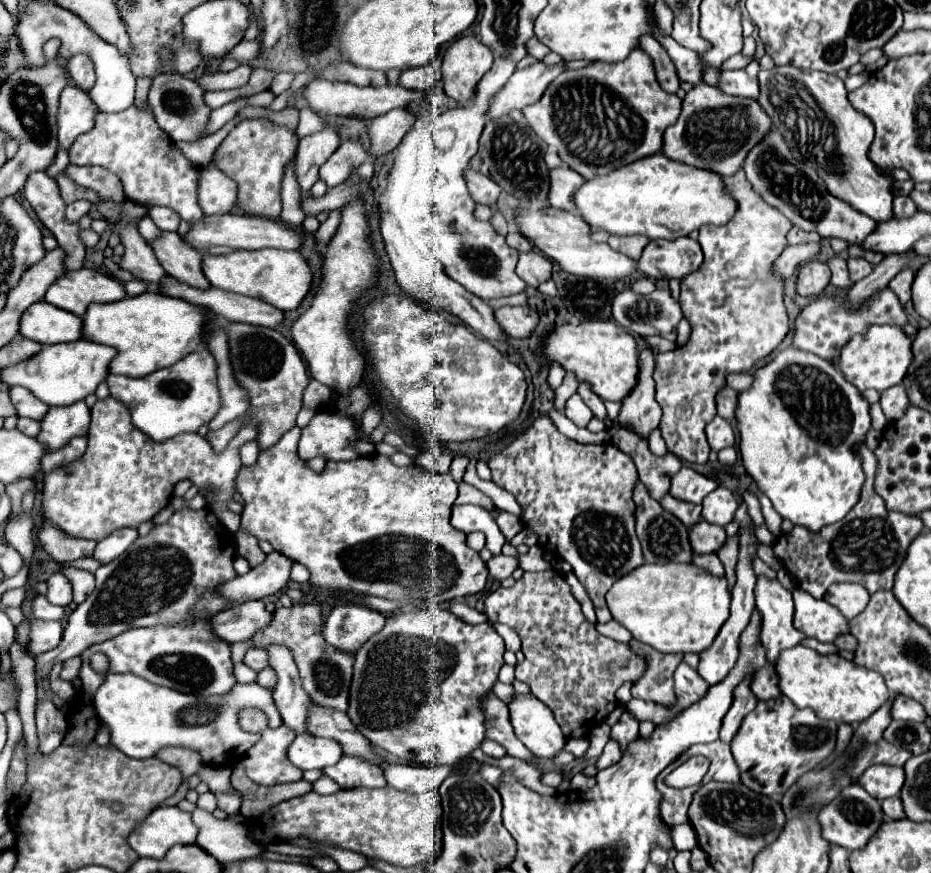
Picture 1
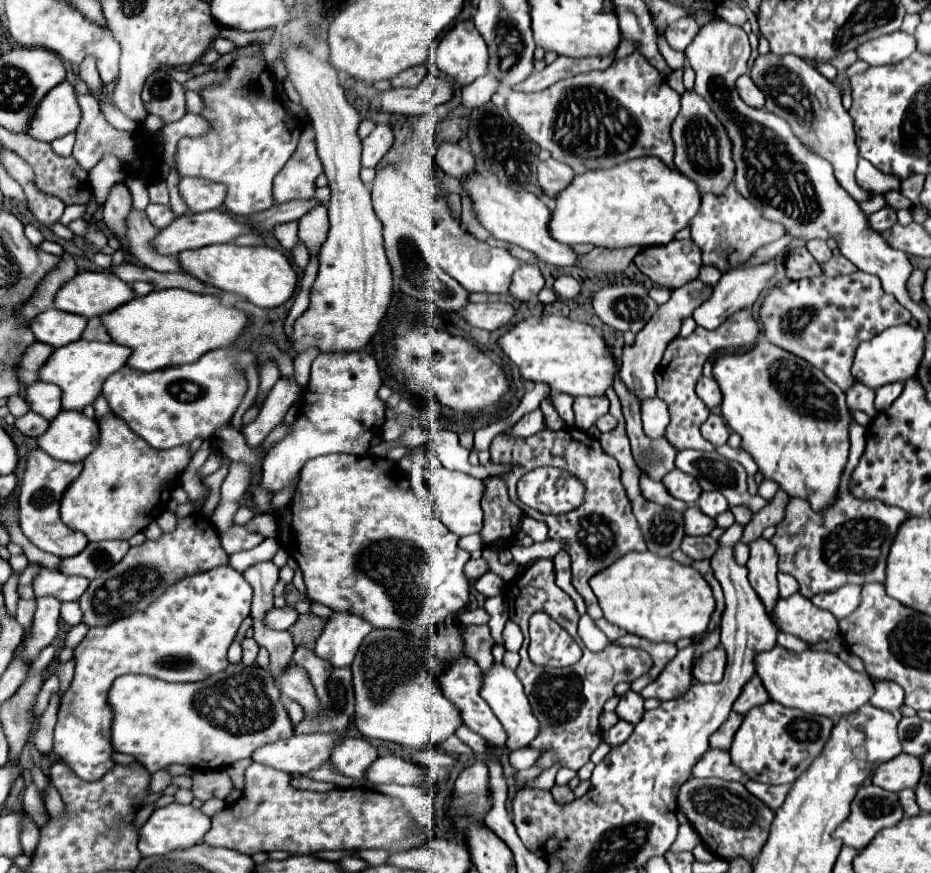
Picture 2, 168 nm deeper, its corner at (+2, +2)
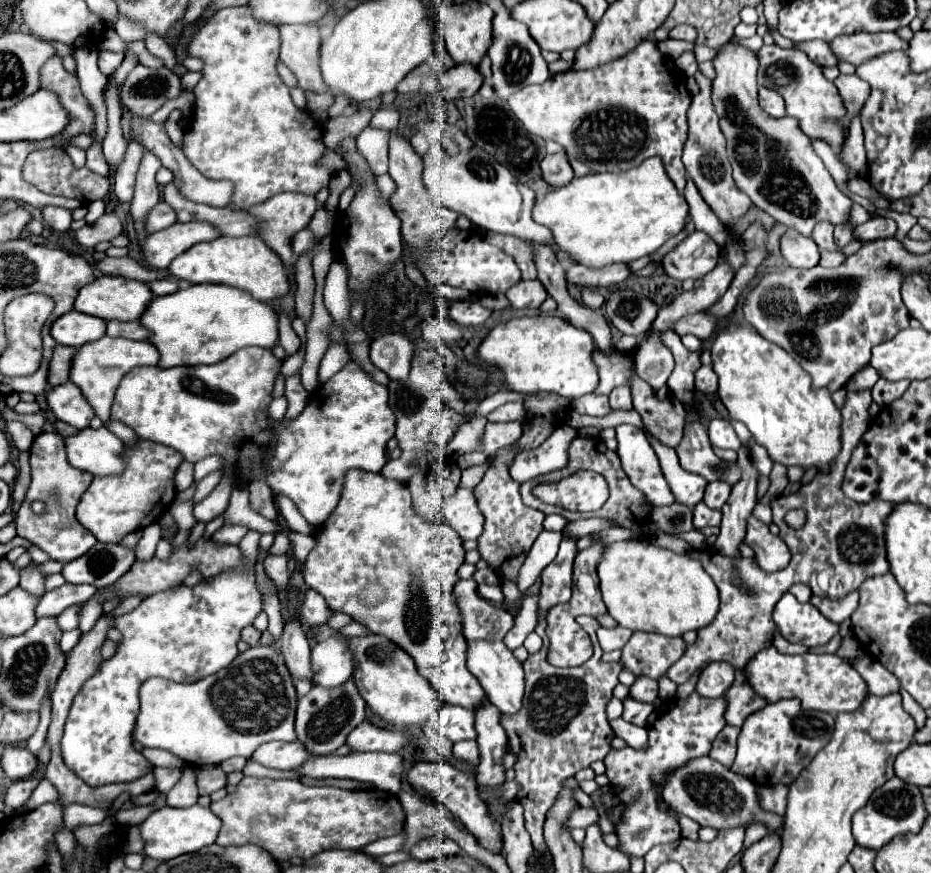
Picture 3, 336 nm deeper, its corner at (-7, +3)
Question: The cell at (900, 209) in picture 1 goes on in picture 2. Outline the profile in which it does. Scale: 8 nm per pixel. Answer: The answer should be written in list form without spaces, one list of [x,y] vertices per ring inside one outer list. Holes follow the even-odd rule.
[[[885,206],[869,216],[869,226],[873,226],[877,232],[887,232],[893,228],[893,224],[897,224],[897,210],[891,206]]]

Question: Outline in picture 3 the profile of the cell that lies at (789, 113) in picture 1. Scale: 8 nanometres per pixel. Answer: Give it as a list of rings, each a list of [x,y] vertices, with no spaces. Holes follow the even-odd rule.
[[[778,45],[762,47],[756,51],[758,57],[758,85],[774,89],[786,101],[786,113],[798,119],[800,129],[812,139],[824,139],[836,151],[846,139],[846,131],[838,125],[838,119],[846,115],[842,99],[838,97],[836,85],[822,75],[822,69],[814,65],[806,53],[798,49],[782,49]]]

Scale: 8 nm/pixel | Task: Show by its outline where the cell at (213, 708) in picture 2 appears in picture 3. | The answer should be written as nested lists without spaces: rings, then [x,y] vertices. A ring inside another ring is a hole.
[[[256,645],[240,653],[226,669],[196,683],[174,683],[168,679],[148,679],[140,689],[140,715],[134,727],[134,739],[144,747],[170,751],[188,765],[220,765],[230,757],[250,757],[256,747],[268,741],[294,741],[296,689],[292,675],[276,645]]]

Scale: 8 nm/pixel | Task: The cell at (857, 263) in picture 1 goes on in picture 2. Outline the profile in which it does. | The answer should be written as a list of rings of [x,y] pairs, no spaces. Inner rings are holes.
[[[833,256],[829,262],[823,264],[823,272],[827,276],[835,278],[835,276],[845,276],[845,274],[857,272],[857,266],[853,266],[853,262],[849,262],[845,256]]]

